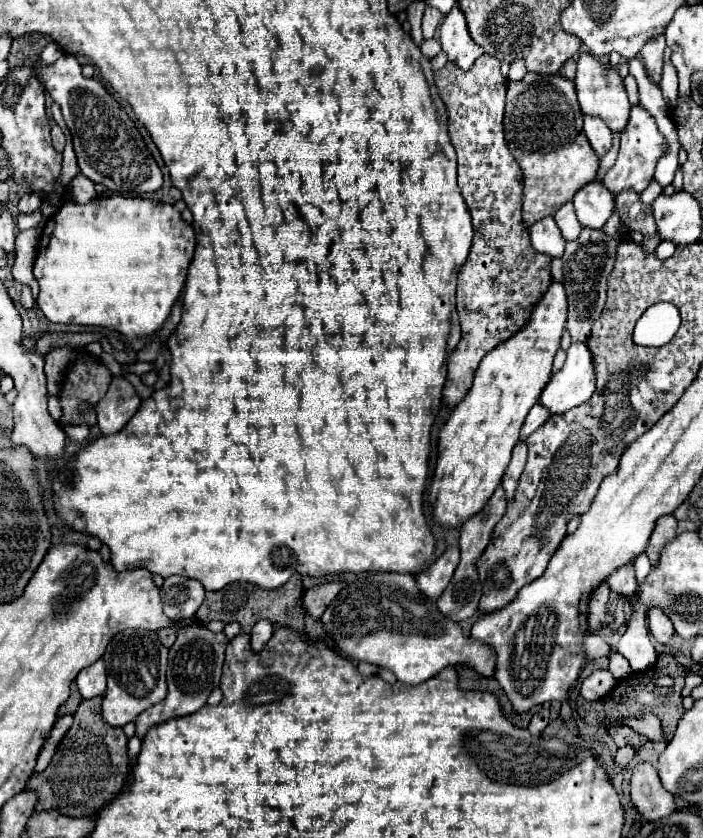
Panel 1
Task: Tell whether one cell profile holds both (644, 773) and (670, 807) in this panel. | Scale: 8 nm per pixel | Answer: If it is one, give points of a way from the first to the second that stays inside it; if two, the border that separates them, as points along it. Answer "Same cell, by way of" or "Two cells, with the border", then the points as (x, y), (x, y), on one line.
Same cell, by way of (654, 790)

